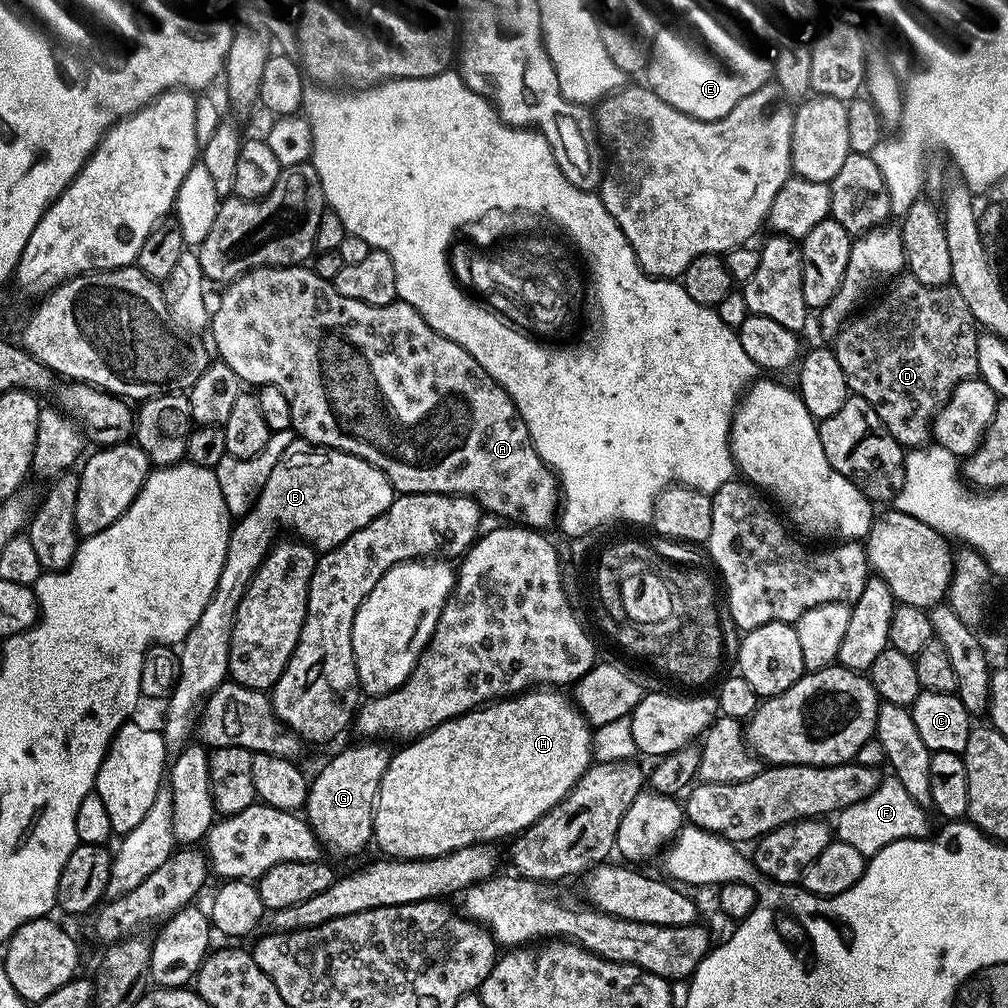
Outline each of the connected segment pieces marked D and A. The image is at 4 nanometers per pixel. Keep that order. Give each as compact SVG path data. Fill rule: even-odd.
M900 274L887 285L886 291L888 293L877 304L869 303L863 311L853 315L852 319L844 325L844 329L837 334L834 341L834 351L838 358L838 366L842 366L842 374L846 374L849 393L866 398L866 402L870 402L870 406L874 406L874 414L878 414L878 418L882 418L886 430L890 430L892 437L904 445L905 449L923 448L933 439L932 419L936 417L942 405L950 398L952 391L961 382L971 380L979 373L978 342L980 336L978 335L978 325L976 319L970 314L970 306L966 306L966 301L962 299L962 294L958 294L956 289L949 285L926 286L926 282L918 282L918 278Z
M293 266L291 268L255 268L242 274L237 280L223 289L224 292L210 316L210 333L216 343L215 355L218 360L230 366L245 385L259 386L269 384L278 386L282 394L286 394L286 402L290 402L292 428L297 437L303 438L309 444L318 444L321 448L333 448L339 452L349 452L382 470L392 483L397 493L441 492L447 496L471 496L481 506L485 513L493 512L496 516L505 516L505 521L515 522L537 530L548 530L558 520L562 503L560 482L556 473L547 468L534 450L534 442L526 430L526 422L516 409L516 403L506 394L506 390L464 349L458 342L446 338L438 330L434 330L426 322L414 306L403 302L387 304L386 306L370 306L366 302L358 302L358 298L346 298L334 290L331 280L318 278L318 274L308 266Z

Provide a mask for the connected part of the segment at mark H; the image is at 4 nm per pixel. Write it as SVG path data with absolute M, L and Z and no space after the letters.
M541 686L521 692L519 696L493 700L491 704L486 704L482 708L473 708L465 716L455 716L452 720L442 722L434 730L424 733L423 736L415 737L401 747L404 748L401 752L393 751L386 766L386 774L382 774L382 782L376 795L376 807L372 809L374 844L384 851L381 853L385 857L398 860L425 860L431 856L441 856L452 852L462 846L497 842L496 840L502 839L503 836L515 837L525 828L529 828L535 820L546 815L551 808L558 806L558 802L562 802L570 794L570 790L580 781L582 774L594 760L592 754L593 729L585 720L584 713L569 697L567 700L560 692L563 691L552 686Z

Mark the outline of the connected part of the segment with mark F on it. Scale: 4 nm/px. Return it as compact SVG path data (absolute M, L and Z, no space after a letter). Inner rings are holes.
M893 776L885 777L877 790L863 799L840 810L834 820L834 834L837 841L850 844L866 858L871 858L890 842L900 840L925 839L928 829L927 811L918 806L914 798L903 789Z

